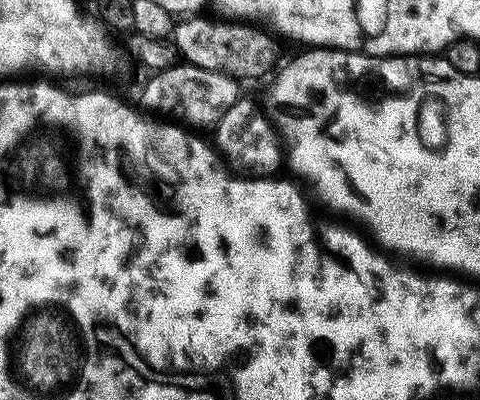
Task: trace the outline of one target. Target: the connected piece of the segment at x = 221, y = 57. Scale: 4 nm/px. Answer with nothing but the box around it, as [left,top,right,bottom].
[170,18,278,80]

